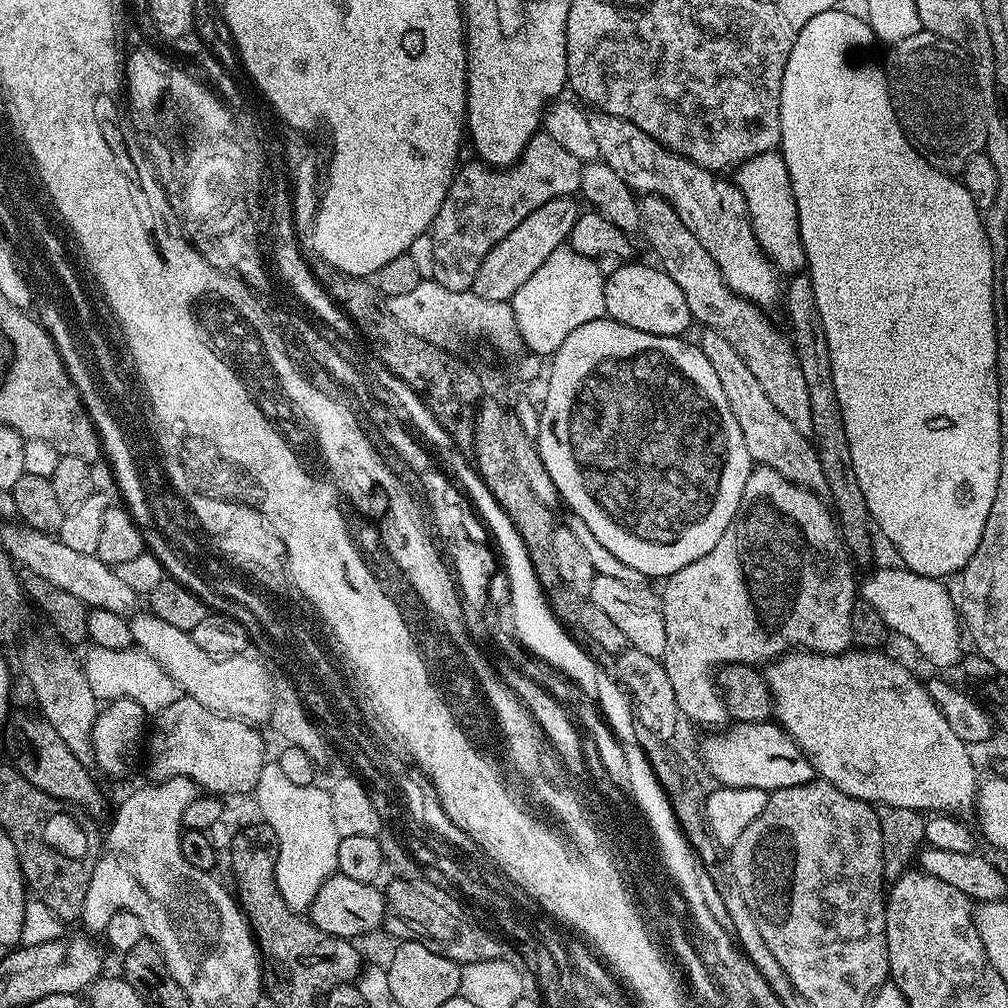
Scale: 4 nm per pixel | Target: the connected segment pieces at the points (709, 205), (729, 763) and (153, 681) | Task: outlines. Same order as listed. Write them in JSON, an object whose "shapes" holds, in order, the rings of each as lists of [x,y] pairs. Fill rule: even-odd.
{"shapes":[[[[593,111],[588,121],[594,139],[598,141],[600,159],[619,174],[633,193],[661,196],[676,211],[678,218],[682,218],[682,226],[706,246],[706,254],[714,258],[726,286],[730,286],[734,294],[764,310],[781,299],[782,283],[778,269],[761,250],[744,195],[731,179],[674,154],[650,138],[650,134],[638,130],[634,122],[626,122],[626,118]]],[[[733,723],[705,736],[708,737],[700,748],[700,756],[717,785],[726,788],[761,788],[771,794],[777,788],[802,786],[814,778],[812,763],[779,723]]],[[[92,644],[89,649],[82,656],[82,667],[86,682],[90,682],[90,690],[94,690],[97,701],[133,700],[144,708],[145,713],[155,714],[177,700],[178,689],[170,674],[166,674],[166,670],[162,670],[162,666],[158,666],[158,662],[154,662],[154,658],[145,652],[135,647],[110,650],[97,644]]]]}

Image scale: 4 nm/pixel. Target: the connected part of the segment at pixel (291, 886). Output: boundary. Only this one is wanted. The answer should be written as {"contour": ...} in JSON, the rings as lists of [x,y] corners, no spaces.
{"contour":[[[268,762],[258,778],[254,793],[261,807],[263,823],[268,824],[274,834],[278,834],[278,890],[290,910],[307,913],[320,887],[337,871],[340,835],[338,830],[334,830],[330,792],[318,789],[314,784],[297,786],[286,779],[286,774],[282,774],[279,763]]]}

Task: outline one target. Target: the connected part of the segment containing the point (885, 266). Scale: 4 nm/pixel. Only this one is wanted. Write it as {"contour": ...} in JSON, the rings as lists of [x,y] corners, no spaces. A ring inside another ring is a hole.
{"contour":[[[839,7],[826,10],[826,14],[818,14],[818,18],[810,18],[806,26],[802,26],[795,33],[790,50],[790,58],[786,62],[786,70],[782,78],[782,94],[780,95],[780,147],[786,170],[792,176],[792,193],[794,202],[798,210],[798,226],[802,234],[802,246],[808,259],[806,271],[812,279],[814,288],[814,299],[818,302],[818,311],[821,314],[822,326],[825,330],[826,344],[829,347],[830,366],[833,367],[834,389],[837,390],[838,402],[841,404],[842,422],[845,423],[846,442],[850,444],[851,460],[854,462],[854,478],[858,478],[858,486],[862,486],[862,498],[866,498],[866,506],[871,523],[896,547],[896,552],[900,555],[899,563],[903,567],[910,569],[919,576],[935,576],[937,578],[955,577],[963,573],[964,567],[974,558],[974,550],[978,550],[978,542],[982,542],[982,526],[986,526],[986,514],[990,514],[990,506],[994,503],[994,490],[998,490],[998,474],[1000,473],[1000,411],[998,410],[998,378],[996,377],[996,351],[998,342],[996,341],[996,314],[998,311],[998,293],[993,290],[994,282],[998,278],[998,266],[992,260],[992,247],[990,238],[986,238],[984,229],[984,218],[974,206],[974,198],[970,198],[970,190],[955,176],[948,176],[942,170],[930,166],[918,150],[908,139],[904,137],[904,131],[900,129],[900,122],[896,118],[896,111],[892,109],[892,99],[888,93],[888,82],[886,72],[883,67],[876,65],[876,60],[872,57],[872,44],[874,37],[872,27],[868,25],[867,19],[863,15],[855,16],[852,12],[840,12]]]}

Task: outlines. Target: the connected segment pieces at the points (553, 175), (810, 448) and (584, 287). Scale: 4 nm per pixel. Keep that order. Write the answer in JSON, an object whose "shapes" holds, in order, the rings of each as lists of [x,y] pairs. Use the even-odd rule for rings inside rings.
{"shapes":[[[[537,134],[530,138],[524,153],[508,168],[493,168],[483,162],[459,165],[452,185],[434,218],[430,235],[434,242],[434,274],[431,279],[446,290],[466,292],[478,278],[482,260],[526,214],[554,198],[575,197],[580,190],[582,162],[558,146],[554,138]]],[[[707,330],[701,333],[698,347],[702,354],[706,354],[710,366],[714,366],[714,371],[718,373],[718,383],[726,393],[726,402],[730,402],[730,410],[738,422],[738,430],[742,430],[746,450],[753,462],[770,470],[778,470],[782,478],[814,493],[827,493],[828,483],[822,474],[822,462],[819,461],[813,441],[798,434],[798,430],[794,430],[790,421],[770,403],[770,398],[766,398],[766,393],[755,380],[754,374],[746,370],[746,362],[742,362],[738,350],[734,350],[734,346],[730,346],[730,342],[722,338],[722,334]]],[[[565,246],[554,250],[512,296],[514,322],[518,324],[525,349],[541,358],[551,357],[586,322],[603,320],[606,316],[604,276],[599,273],[595,259],[578,254],[576,249]]]]}

